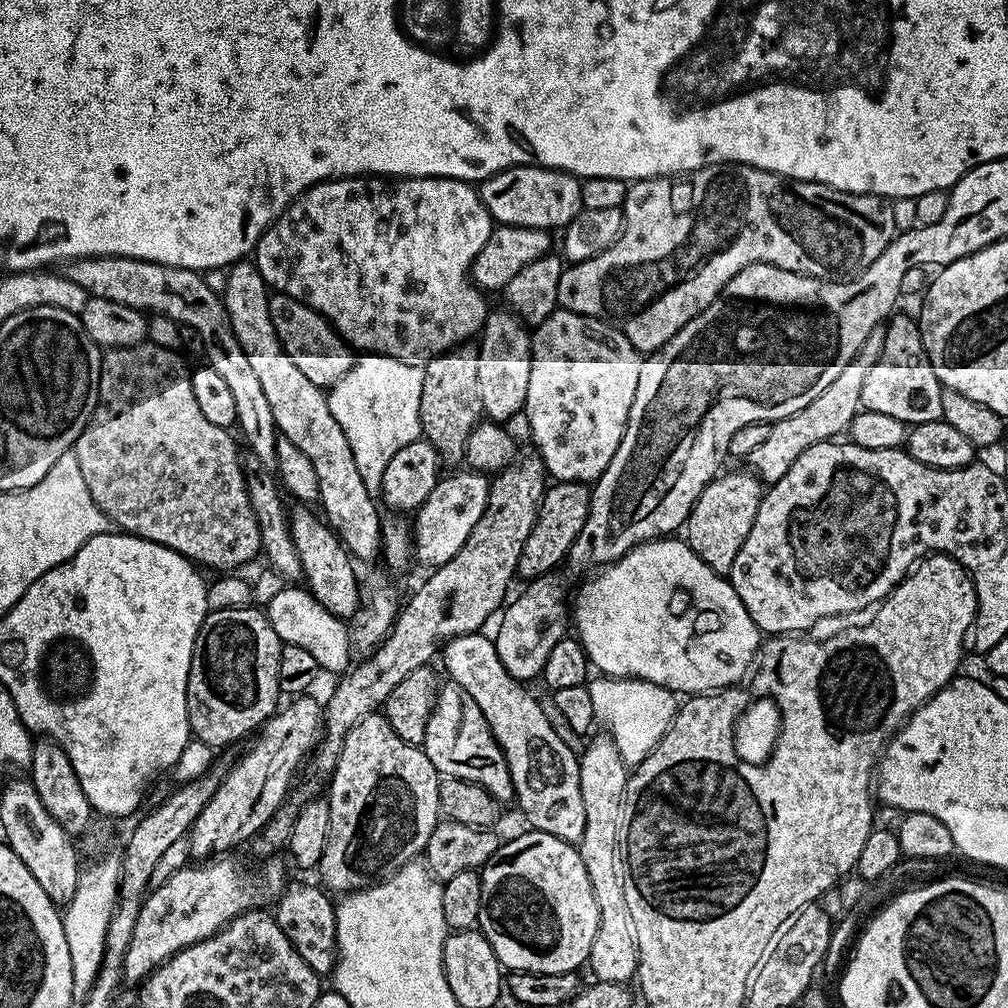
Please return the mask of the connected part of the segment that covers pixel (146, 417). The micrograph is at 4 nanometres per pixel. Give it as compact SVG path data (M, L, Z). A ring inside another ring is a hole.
M151 342L125 348L107 349L100 357L100 381L98 382L96 405L91 418L86 422L82 434L74 445L74 453L77 456L76 465L82 469L82 479L86 482L86 490L90 490L90 498L94 498L94 502L102 510L102 514L107 516L119 531L166 546L205 569L208 567L224 568L220 570L240 570L236 568L250 563L255 556L259 557L262 552L260 527L256 521L254 510L250 506L250 494L246 490L246 482L244 481L242 452L236 449L237 437L235 435L232 437L233 433L229 429L214 426L202 415L202 410L199 409L198 402L194 399L194 386L189 365L184 365L183 359L185 360L185 357L179 351L163 348Z

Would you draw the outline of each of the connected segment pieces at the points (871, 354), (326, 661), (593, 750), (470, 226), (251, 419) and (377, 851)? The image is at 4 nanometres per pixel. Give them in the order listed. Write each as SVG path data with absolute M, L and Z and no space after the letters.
M878 327L870 334L870 338L866 338L860 352L846 366L846 370L842 370L842 374L838 374L838 378L834 378L834 382L830 382L830 386L826 386L826 390L818 394L818 398L814 398L810 406L802 406L802 410L798 410L794 415L772 424L770 435L762 441L762 446L757 446L754 454L746 457L747 463L752 464L751 471L759 476L765 485L777 484L786 474L786 470L794 466L798 454L802 454L810 446L821 444L823 440L835 441L839 432L847 433L856 413L861 411L860 399L862 386L866 383L866 374L870 374L870 366L878 362L883 345L884 328Z
M284 587L288 588L278 589L269 598L268 608L266 607L268 621L270 626L274 626L274 634L278 634L281 645L302 646L302 650L309 652L320 663L325 673L343 673L354 656L349 625L321 606L305 587Z
M607 734L593 735L587 741L585 752L579 756L583 809L586 812L585 830L578 841L578 851L582 858L582 866L586 866L586 874L590 878L590 886L594 890L594 902L598 902L598 932L595 935L591 952L587 958L593 977L596 980L629 983L636 975L637 950L634 936L634 918L630 918L630 910L626 906L626 894L620 881L620 823L622 822L622 806L624 791L630 775L629 765L622 762L618 748L614 746L612 737Z
M448 176L333 178L304 189L268 231L260 235L260 241L256 243L254 249L254 263L273 293L281 292L313 308L336 329L336 333L348 343L349 348L353 350L361 348L359 351L364 354L389 356L398 358L398 362L423 366L435 356L441 356L442 353L453 351L457 346L471 341L483 329L484 321L488 319L490 305L484 301L485 293L472 283L470 273L478 250L486 246L486 238L490 238L493 227L494 221L486 206L480 201L479 191L466 180L451 180Z
M83 256L77 260L69 260L63 265L62 275L66 277L70 282L74 282L78 286L82 286L82 290L87 292L89 296L94 298L106 298L106 302L122 302L122 306L130 306L131 308L137 308L139 312L145 314L152 313L158 316L165 316L174 321L174 323L181 326L187 326L198 330L198 334L204 340L204 355L203 359L206 361L207 367L218 370L218 375L226 382L226 386L230 386L230 395L234 398L234 410L236 411L236 424L238 429L240 428L239 435L242 437L244 435L244 440L248 443L247 451L253 456L264 463L265 468L272 470L276 466L276 442L278 439L278 433L276 431L276 423L274 422L274 414L270 410L270 402L266 402L266 394L262 390L262 385L258 382L258 377L254 374L254 370L250 367L250 362L246 359L246 354L242 351L242 346L238 346L238 338L234 338L234 330L230 326L230 318L226 314L224 309L224 301L222 299L221 293L210 290L210 286L206 286L203 275L197 269L194 268L183 268L182 266L166 266L165 264L159 264L153 260L135 260L134 258L126 258L125 256Z
M373 714L358 721L350 730L350 734L346 734L346 742L342 742L342 754L338 758L336 769L332 772L330 783L327 785L327 787L329 786L326 799L330 806L330 834L326 838L326 850L322 850L322 858L318 865L319 883L332 894L363 892L365 888L371 888L373 884L387 880L391 873L396 872L402 866L413 863L423 853L425 846L428 845L430 834L436 829L437 823L441 819L442 813L438 802L441 779L442 774L436 769L434 762L430 762L430 758L426 758L423 747L407 744L405 740L398 738L398 734L394 734L390 722L382 714Z

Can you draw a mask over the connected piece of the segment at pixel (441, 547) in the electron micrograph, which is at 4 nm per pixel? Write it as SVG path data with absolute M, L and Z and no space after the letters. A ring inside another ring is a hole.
M463 471L457 476L441 478L434 490L430 490L430 498L426 498L414 513L414 556L425 564L425 569L435 570L450 562L450 558L462 550L466 538L470 538L470 530L478 526L482 510L486 510L489 477L482 472Z

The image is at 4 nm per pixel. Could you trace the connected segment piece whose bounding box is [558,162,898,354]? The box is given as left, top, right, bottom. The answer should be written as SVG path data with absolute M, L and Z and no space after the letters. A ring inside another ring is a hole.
M707 164L705 168L699 168L693 172L682 172L670 176L651 176L649 180L638 180L628 184L628 193L624 199L624 229L620 231L620 237L609 248L602 250L589 260L583 260L577 264L568 264L558 282L558 305L563 311L577 312L583 316L595 316L603 320L611 328L618 331L641 354L655 354L663 348L686 322L690 322L699 312L704 312L710 306L710 302L716 300L717 294L724 289L726 282L734 278L746 266L751 264L773 264L782 270L797 272L803 276L813 276L819 280L852 280L862 275L886 250L886 246L892 237L897 235L896 212L892 209L891 199L875 196L872 192L843 192L837 188L831 188L828 184L816 184L812 180L793 180L786 176L780 176L777 172L767 172L761 168L752 168L748 164Z

